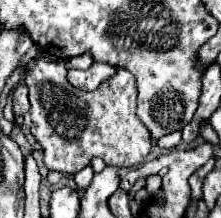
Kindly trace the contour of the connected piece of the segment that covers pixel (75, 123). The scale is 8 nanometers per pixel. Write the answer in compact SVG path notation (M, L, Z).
M44 54L36 60L36 64L28 64L30 72L24 72L28 90L30 90L30 104L32 104L32 134L44 150L44 164L48 170L56 170L62 174L76 174L84 166L92 162L92 158L102 158L108 166L114 168L130 168L140 164L152 150L152 138L148 128L136 118L136 78L130 70L116 66L114 76L102 82L96 90L84 92L70 86L66 78L66 66L62 60Z

